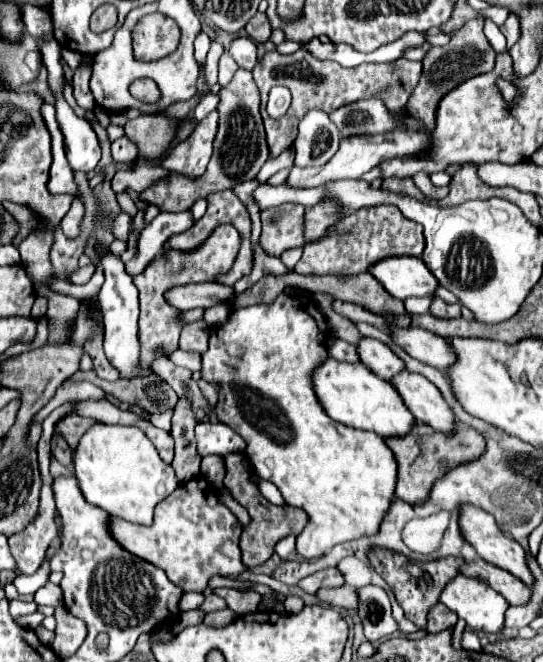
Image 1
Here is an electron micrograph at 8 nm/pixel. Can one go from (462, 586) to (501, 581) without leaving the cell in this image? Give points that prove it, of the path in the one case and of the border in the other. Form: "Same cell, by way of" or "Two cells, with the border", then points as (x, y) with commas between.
Two cells, with the border (460, 573), (485, 582), (495, 592), (501, 594), (510, 606)

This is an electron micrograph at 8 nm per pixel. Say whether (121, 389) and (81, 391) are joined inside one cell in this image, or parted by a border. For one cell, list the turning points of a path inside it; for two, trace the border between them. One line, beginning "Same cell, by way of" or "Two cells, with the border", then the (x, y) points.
Two cells, with the border (66, 384), (92, 382), (94, 385), (97, 385), (100, 389), (103, 389), (107, 394)

